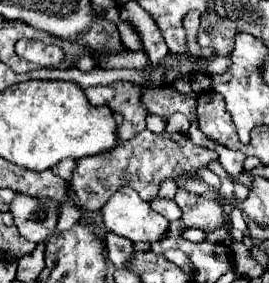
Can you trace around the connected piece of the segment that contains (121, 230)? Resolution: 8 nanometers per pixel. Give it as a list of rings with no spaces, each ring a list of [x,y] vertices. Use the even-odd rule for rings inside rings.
[[[122,186],[100,208],[106,228],[132,242],[156,242],[166,230],[168,220],[154,212],[148,202],[138,198],[130,186]]]

